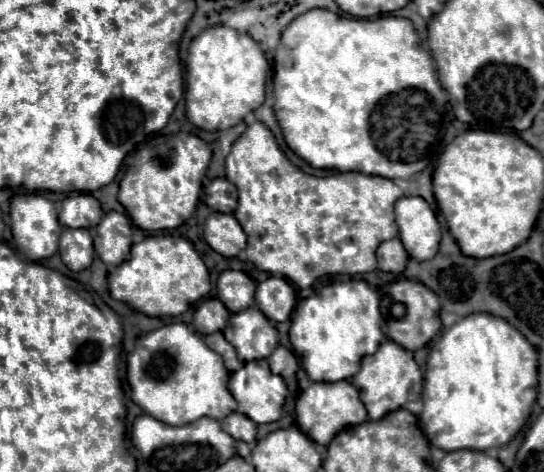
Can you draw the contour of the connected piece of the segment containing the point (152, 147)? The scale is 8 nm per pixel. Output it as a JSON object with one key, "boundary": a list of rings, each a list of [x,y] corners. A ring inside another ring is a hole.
{"boundary":[[[174,133],[174,135],[154,135],[148,143],[144,143],[134,155],[132,163],[128,165],[118,191],[118,201],[128,211],[132,223],[144,231],[160,231],[160,229],[176,229],[188,221],[188,217],[194,213],[200,191],[202,191],[202,179],[206,175],[206,167],[210,163],[212,151],[206,141],[192,133]]]}

